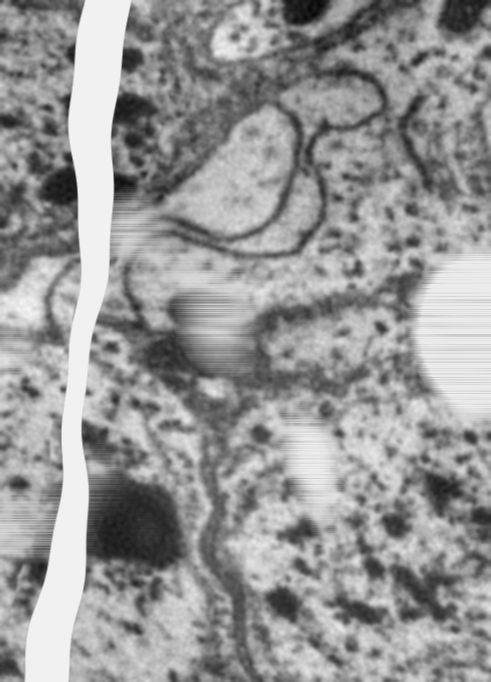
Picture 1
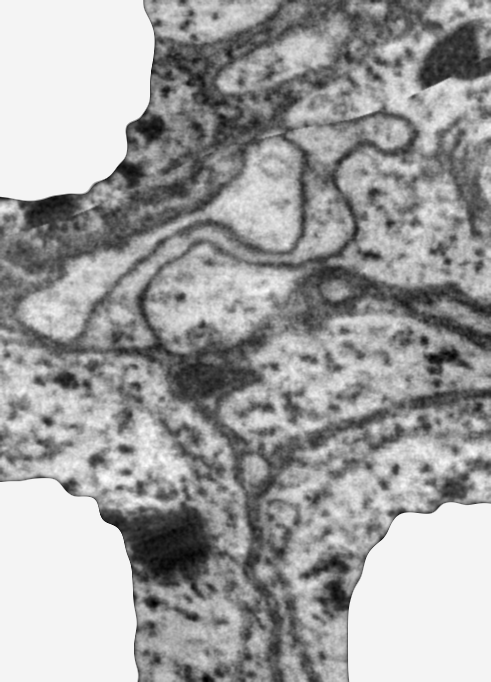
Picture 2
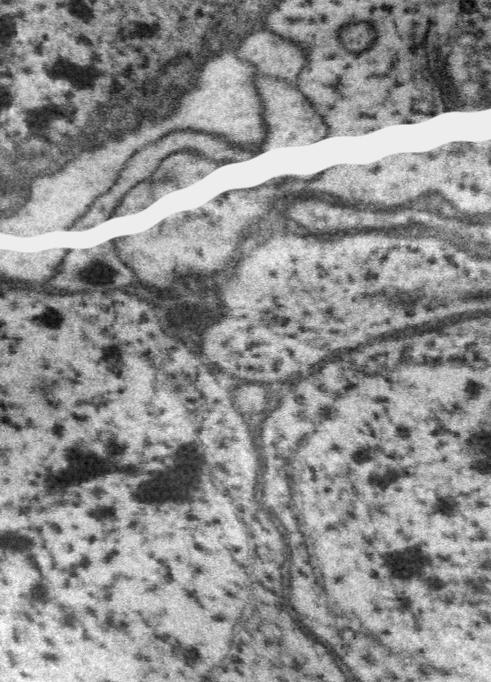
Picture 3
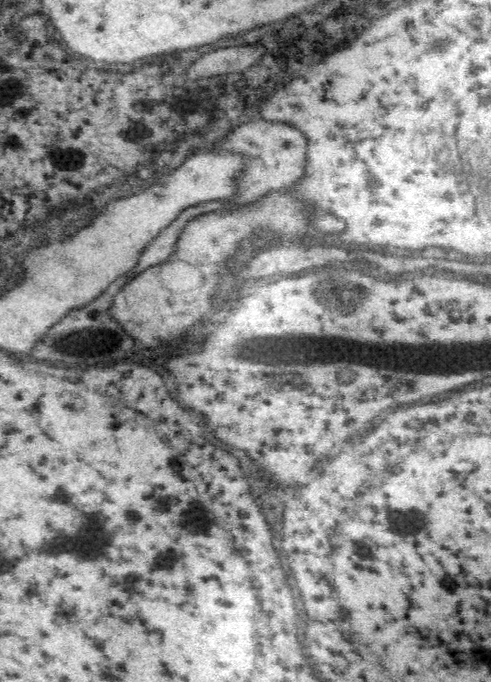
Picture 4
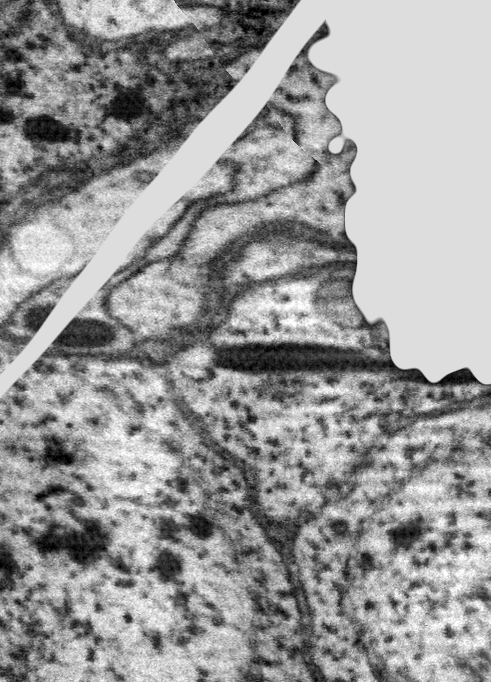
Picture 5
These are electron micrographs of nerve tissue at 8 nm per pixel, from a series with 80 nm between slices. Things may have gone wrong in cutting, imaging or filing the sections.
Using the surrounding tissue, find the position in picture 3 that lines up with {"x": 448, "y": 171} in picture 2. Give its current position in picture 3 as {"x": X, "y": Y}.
{"x": 415, "y": 64}

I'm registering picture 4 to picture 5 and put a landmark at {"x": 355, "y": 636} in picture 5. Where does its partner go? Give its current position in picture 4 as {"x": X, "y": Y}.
{"x": 356, "y": 621}

